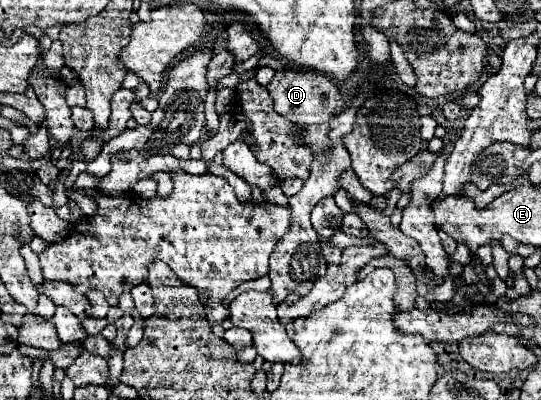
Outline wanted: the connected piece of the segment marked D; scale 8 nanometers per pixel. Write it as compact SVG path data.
M300 68L280 70L274 74L268 92L274 100L274 110L286 116L292 122L292 126L300 130L300 136L296 138L298 144L308 146L312 154L324 154L324 150L332 148L332 142L328 138L330 118L346 110L346 100L342 98L334 80L316 70L300 70Z

